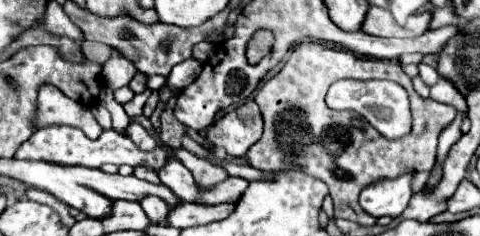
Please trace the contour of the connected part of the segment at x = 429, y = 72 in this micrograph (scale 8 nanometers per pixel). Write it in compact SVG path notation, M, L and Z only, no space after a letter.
M419 63L419 75L423 77L423 81L431 87L435 81L437 81L437 69L435 67L431 67L431 65L427 65L427 63Z

